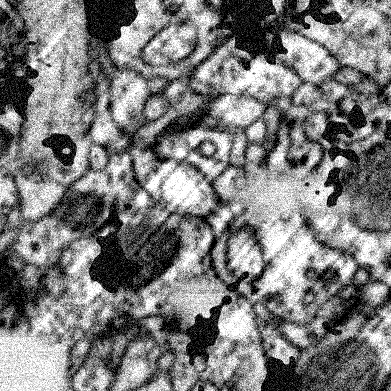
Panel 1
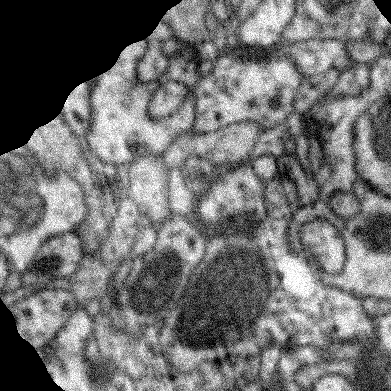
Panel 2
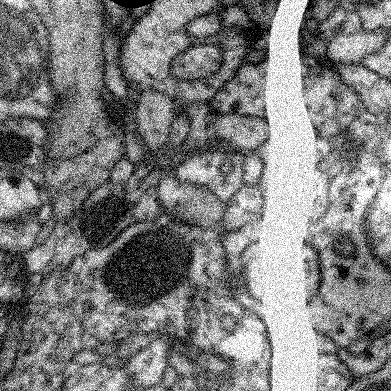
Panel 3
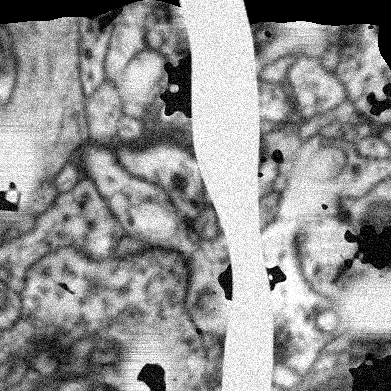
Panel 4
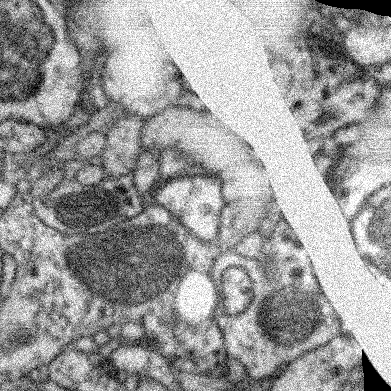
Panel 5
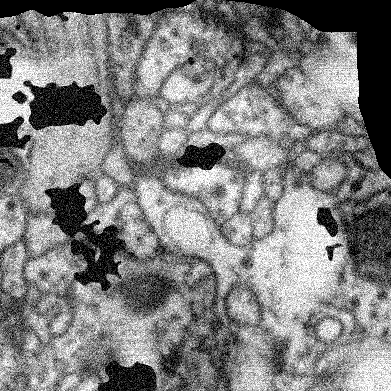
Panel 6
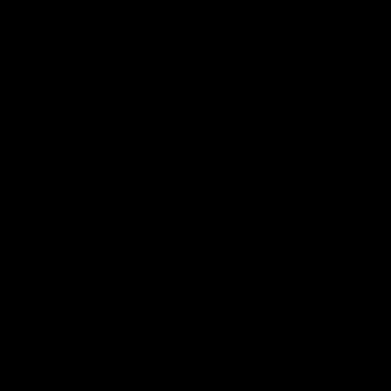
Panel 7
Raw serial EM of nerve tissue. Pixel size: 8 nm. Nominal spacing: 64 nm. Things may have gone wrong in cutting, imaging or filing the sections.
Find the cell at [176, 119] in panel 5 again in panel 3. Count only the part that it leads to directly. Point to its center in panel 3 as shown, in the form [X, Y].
[245, 135]

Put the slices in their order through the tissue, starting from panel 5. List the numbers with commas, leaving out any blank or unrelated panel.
5, 2, 3, 1, 6, 4

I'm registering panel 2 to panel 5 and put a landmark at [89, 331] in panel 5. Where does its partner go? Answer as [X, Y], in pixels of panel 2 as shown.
[232, 380]

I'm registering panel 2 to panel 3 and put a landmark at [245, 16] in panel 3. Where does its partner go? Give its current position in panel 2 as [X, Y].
[179, 39]

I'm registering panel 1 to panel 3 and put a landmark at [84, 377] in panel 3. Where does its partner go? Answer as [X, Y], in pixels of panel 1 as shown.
[90, 367]

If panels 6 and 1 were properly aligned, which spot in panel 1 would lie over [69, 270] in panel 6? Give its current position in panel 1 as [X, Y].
[66, 238]

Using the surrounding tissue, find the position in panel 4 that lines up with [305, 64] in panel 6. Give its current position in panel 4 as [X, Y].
[325, 53]

